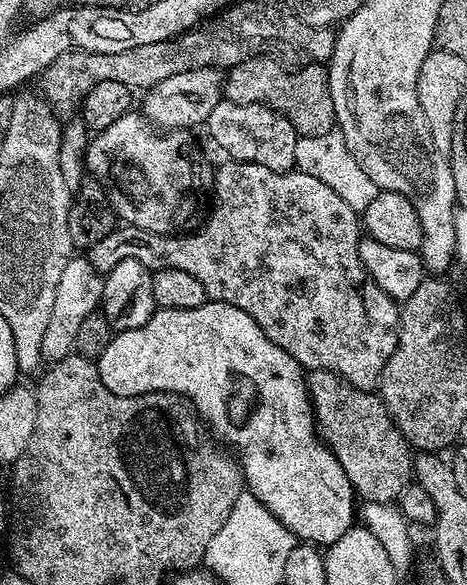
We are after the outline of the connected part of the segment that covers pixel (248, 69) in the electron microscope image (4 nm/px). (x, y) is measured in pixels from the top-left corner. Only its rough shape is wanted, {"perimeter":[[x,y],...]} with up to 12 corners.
{"perimeter":[[270,55],[224,73],[224,97],[282,113],[299,137],[336,127],[327,66]]}

